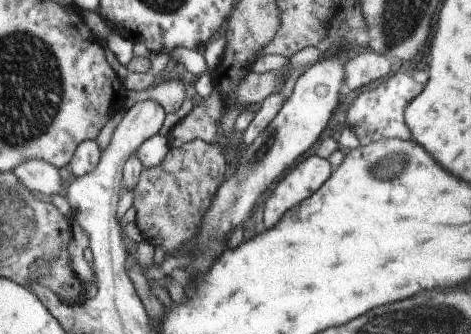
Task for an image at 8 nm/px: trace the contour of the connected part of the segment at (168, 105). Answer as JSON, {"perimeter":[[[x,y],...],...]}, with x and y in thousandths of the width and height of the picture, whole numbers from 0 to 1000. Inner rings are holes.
{"perimeter":[[[372,234],[372,240],[340,243],[327,263],[316,260],[291,275],[268,272],[263,326],[272,326],[287,305],[299,305],[299,299],[329,299],[346,323],[350,341],[357,341],[372,335],[384,317],[391,293],[393,257],[384,240]]]}

